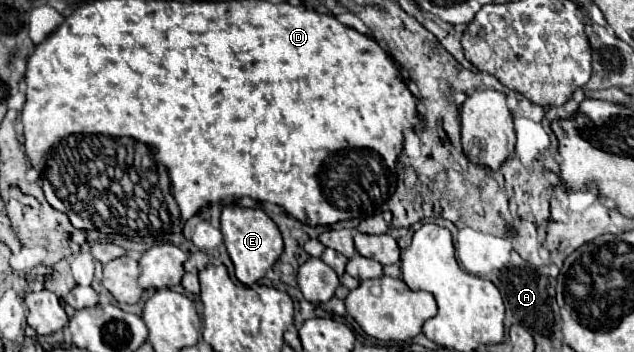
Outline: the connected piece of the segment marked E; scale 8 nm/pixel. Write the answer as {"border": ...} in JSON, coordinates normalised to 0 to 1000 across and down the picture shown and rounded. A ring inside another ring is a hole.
{"border":[[[355,582],[349,594],[349,662],[352,662],[352,690],[358,702],[358,719],[371,753],[371,787],[390,815],[402,810],[412,787],[418,787],[421,764],[427,764],[431,747],[446,719],[443,662],[431,634],[431,622],[415,594]]]}

